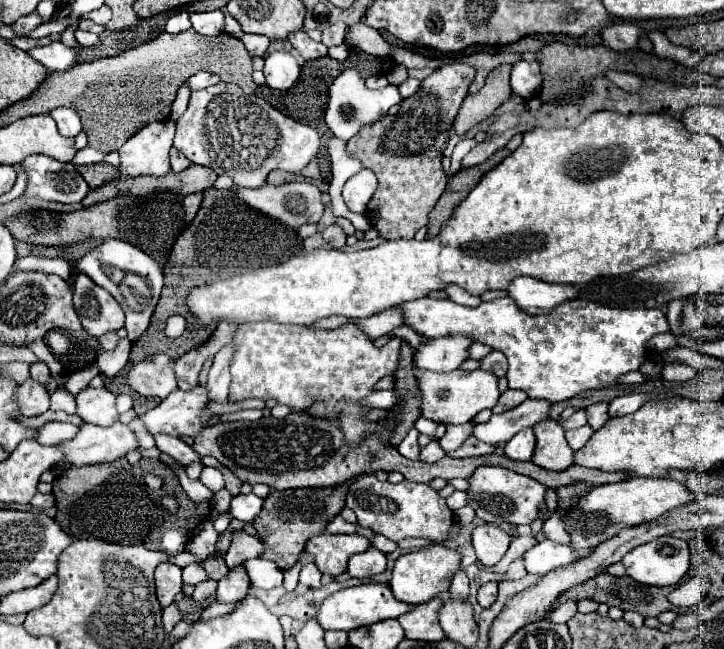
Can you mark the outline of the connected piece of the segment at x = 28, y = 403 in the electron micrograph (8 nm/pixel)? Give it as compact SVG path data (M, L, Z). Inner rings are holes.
M27 380L17 390L19 410L23 416L41 416L49 410L49 394L43 384L35 380Z

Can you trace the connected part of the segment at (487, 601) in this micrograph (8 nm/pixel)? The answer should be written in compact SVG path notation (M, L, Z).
M485 582L485 584L479 588L477 602L479 602L483 608L489 608L495 600L497 600L497 582Z

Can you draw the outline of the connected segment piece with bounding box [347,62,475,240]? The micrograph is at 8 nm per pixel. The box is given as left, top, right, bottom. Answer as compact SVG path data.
M455 62L455 64L441 66L439 70L435 70L429 78L425 78L421 82L421 88L415 96L401 102L401 108L395 116L381 118L381 122L375 122L373 126L365 126L365 130L361 130L361 134L357 134L357 138L351 138L347 142L347 154L357 158L363 164L363 168L373 170L379 180L379 186L367 206L367 218L373 224L373 228L379 230L381 238L411 240L419 228L427 226L429 212L437 204L437 200L443 194L445 184L447 184L447 174L441 168L441 158L443 158L443 150L449 140L449 130L467 96L467 88L469 88L473 76L475 76L475 68L471 68L467 64Z

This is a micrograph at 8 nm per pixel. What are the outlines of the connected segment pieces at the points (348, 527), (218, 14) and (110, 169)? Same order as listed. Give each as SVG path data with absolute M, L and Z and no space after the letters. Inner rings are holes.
M337 516L335 520L329 522L327 532L329 532L329 534L357 534L357 526L355 526L355 524L349 524L349 522L345 522L341 516Z
M213 10L213 12L193 12L191 24L195 32L201 32L205 36L221 34L223 32L223 10Z
M99 162L99 164L91 164L91 166L77 166L77 170L81 172L81 176L85 178L85 182L89 184L91 190L111 182L111 180L117 180L119 178L119 168L111 166L111 164L105 164L105 162Z

